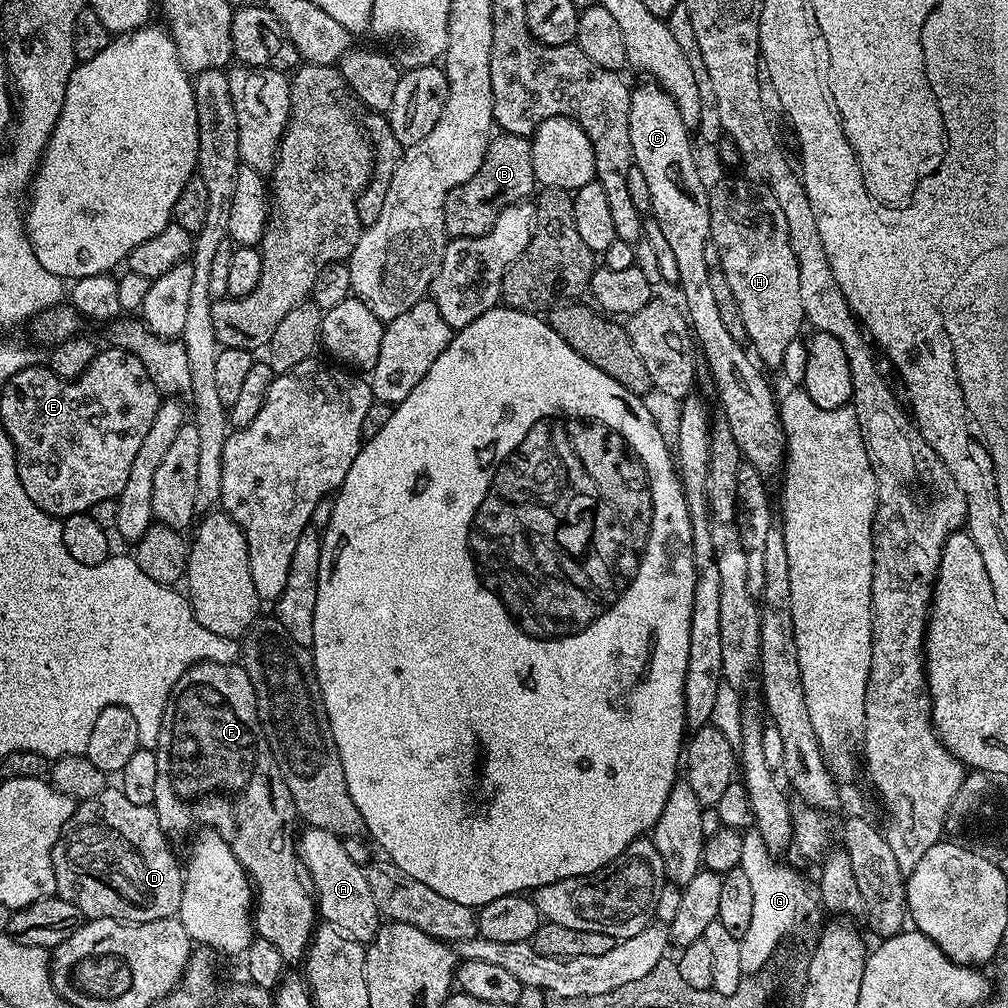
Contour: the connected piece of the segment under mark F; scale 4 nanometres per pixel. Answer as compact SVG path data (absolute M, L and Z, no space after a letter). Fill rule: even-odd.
M202 660L178 678L162 718L162 730L154 749L158 758L158 786L154 786L154 807L168 839L179 842L196 822L208 823L234 850L238 862L248 871L254 885L254 932L278 946L285 965L299 965L308 955L308 945L318 923L316 893L308 868L298 851L298 817L286 778L276 765L260 724L254 686L239 663L223 664Z

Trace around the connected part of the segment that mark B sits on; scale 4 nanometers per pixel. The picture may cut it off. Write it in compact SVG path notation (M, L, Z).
M493 135L488 141L486 158L482 158L482 166L478 166L478 174L474 174L470 182L462 182L462 186L450 190L444 207L444 230L452 238L486 234L503 208L527 201L537 188L531 139L527 136Z

